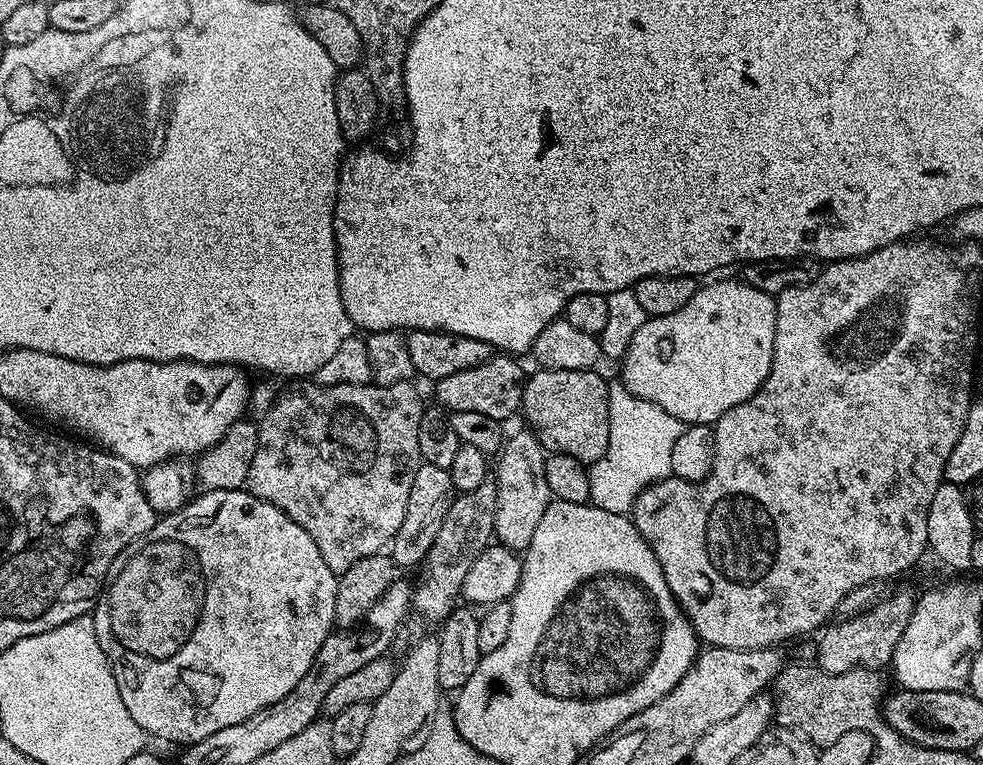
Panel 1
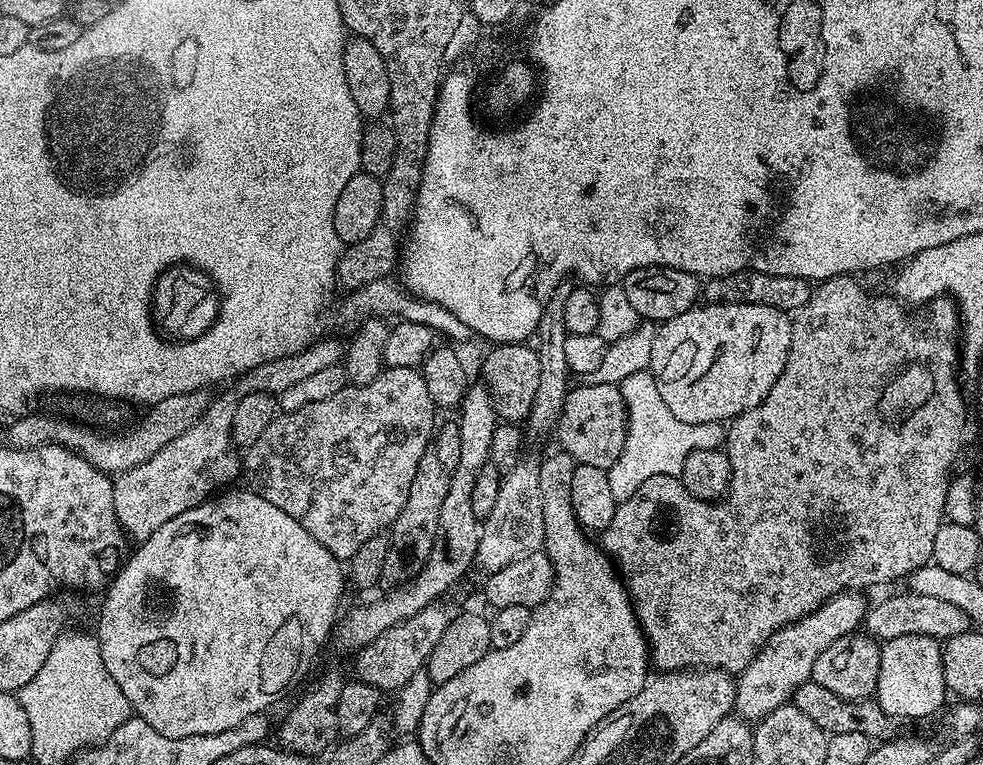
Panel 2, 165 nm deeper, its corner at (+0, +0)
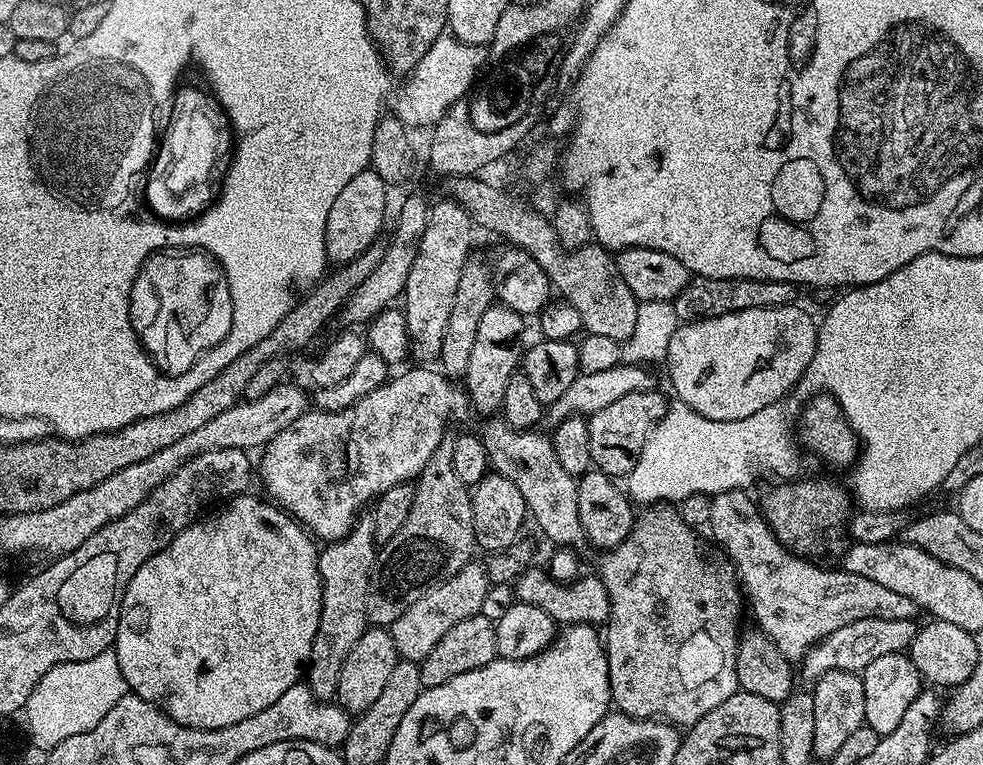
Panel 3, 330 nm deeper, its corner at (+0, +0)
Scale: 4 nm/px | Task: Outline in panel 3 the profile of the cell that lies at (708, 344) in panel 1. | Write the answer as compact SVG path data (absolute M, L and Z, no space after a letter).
M795 303L738 310L734 314L722 314L718 318L706 318L684 322L674 330L670 340L666 367L672 379L675 399L690 406L702 418L718 422L734 422L758 414L766 406L783 400L795 389L796 383L804 377L806 366L816 353L817 321L804 308L796 308Z

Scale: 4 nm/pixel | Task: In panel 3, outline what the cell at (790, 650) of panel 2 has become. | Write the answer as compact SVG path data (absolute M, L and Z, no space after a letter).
M742 488L715 493L709 499L708 524L736 573L747 603L752 603L759 631L771 638L788 661L803 661L819 640L850 622L858 622L858 618L911 620L917 615L915 602L881 583L836 566L819 568L819 563L789 552L764 520L761 505L748 495Z

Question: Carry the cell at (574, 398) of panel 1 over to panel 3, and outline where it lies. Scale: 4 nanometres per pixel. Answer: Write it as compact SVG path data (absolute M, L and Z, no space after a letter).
M653 390L631 392L626 394L626 398L618 398L618 402L610 402L610 406L602 406L602 410L593 412L587 417L593 465L610 477L627 477L642 454L642 446L646 446L646 438L650 438L654 426L663 418L668 406L669 401L664 400L660 390Z

